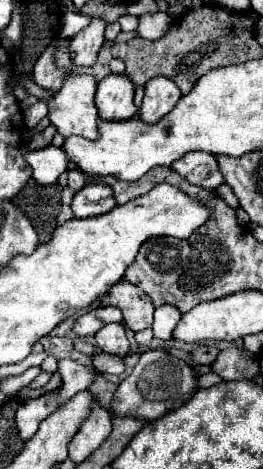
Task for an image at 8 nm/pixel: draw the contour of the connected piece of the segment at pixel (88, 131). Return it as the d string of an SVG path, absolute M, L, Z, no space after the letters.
M67 75L61 89L53 95L53 99L47 101L49 105L49 121L61 133L63 137L69 135L81 135L85 139L97 139L97 121L99 113L95 107L95 87L97 81L91 75Z

